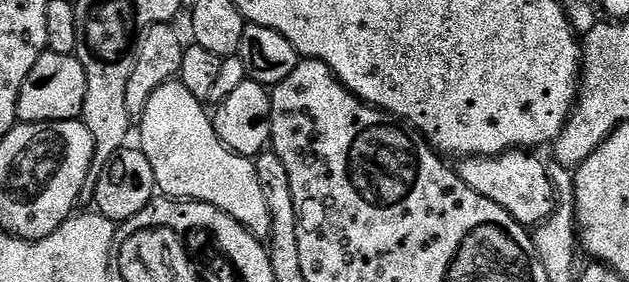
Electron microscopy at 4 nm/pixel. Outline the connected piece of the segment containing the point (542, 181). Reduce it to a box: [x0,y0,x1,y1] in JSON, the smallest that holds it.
[455,147,554,227]

